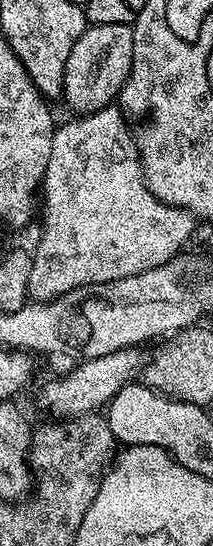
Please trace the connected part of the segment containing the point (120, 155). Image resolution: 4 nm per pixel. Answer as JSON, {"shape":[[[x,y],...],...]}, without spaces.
{"shape":[[[111,105],[79,114],[71,123],[55,130],[52,137],[52,157],[40,188],[40,219],[42,236],[38,248],[32,251],[32,273],[28,273],[26,290],[34,301],[49,301],[89,283],[107,283],[126,275],[144,273],[164,265],[183,250],[194,235],[196,216],[182,207],[162,203],[148,189],[142,176],[142,161],[138,158],[135,136],[126,128],[123,108]]]}

